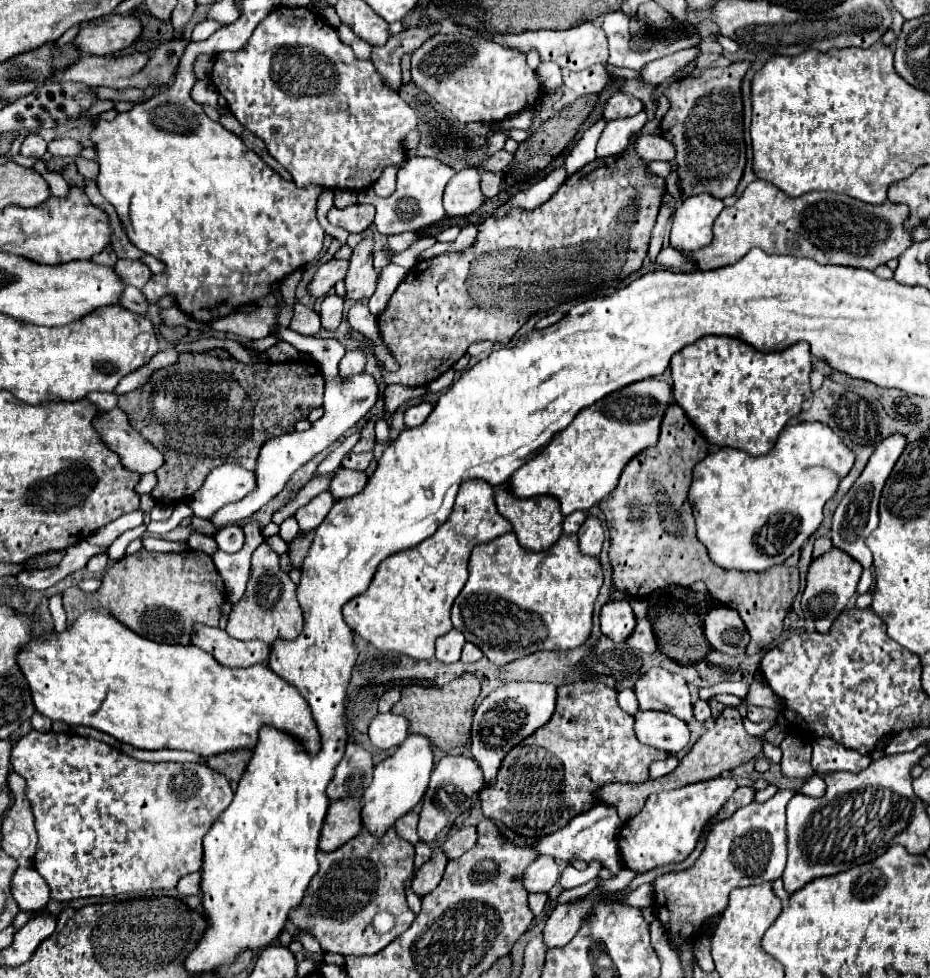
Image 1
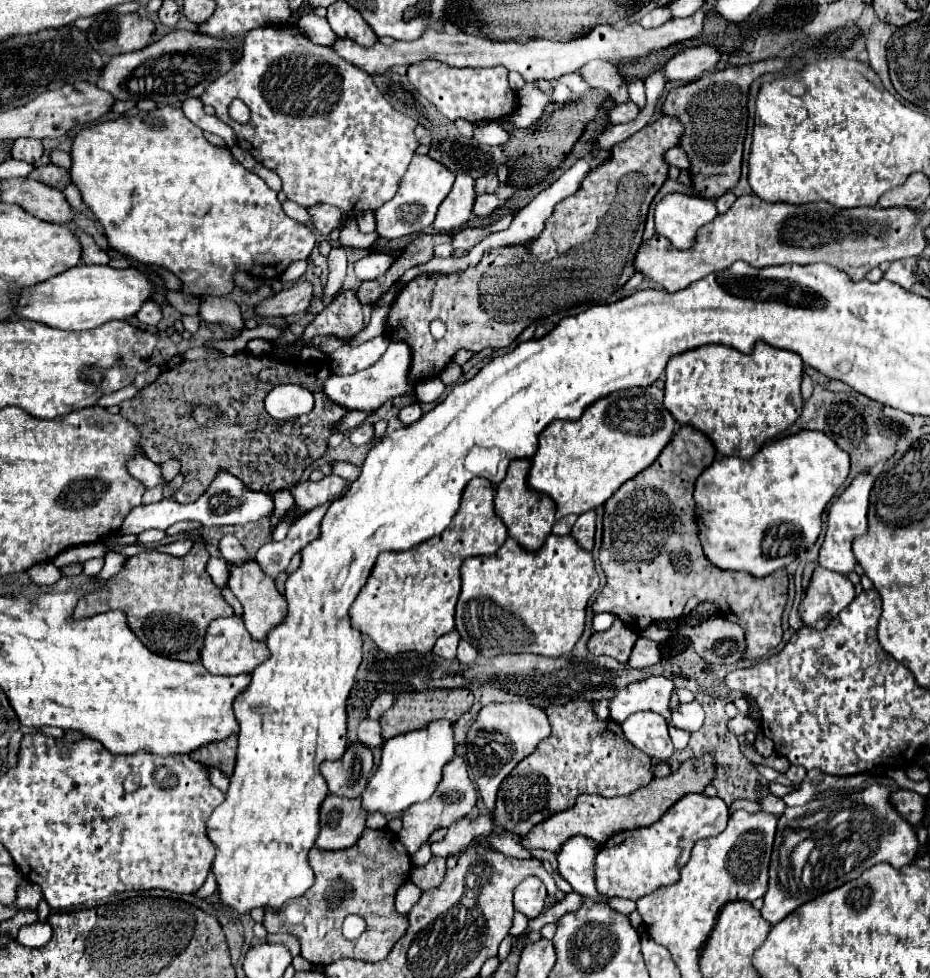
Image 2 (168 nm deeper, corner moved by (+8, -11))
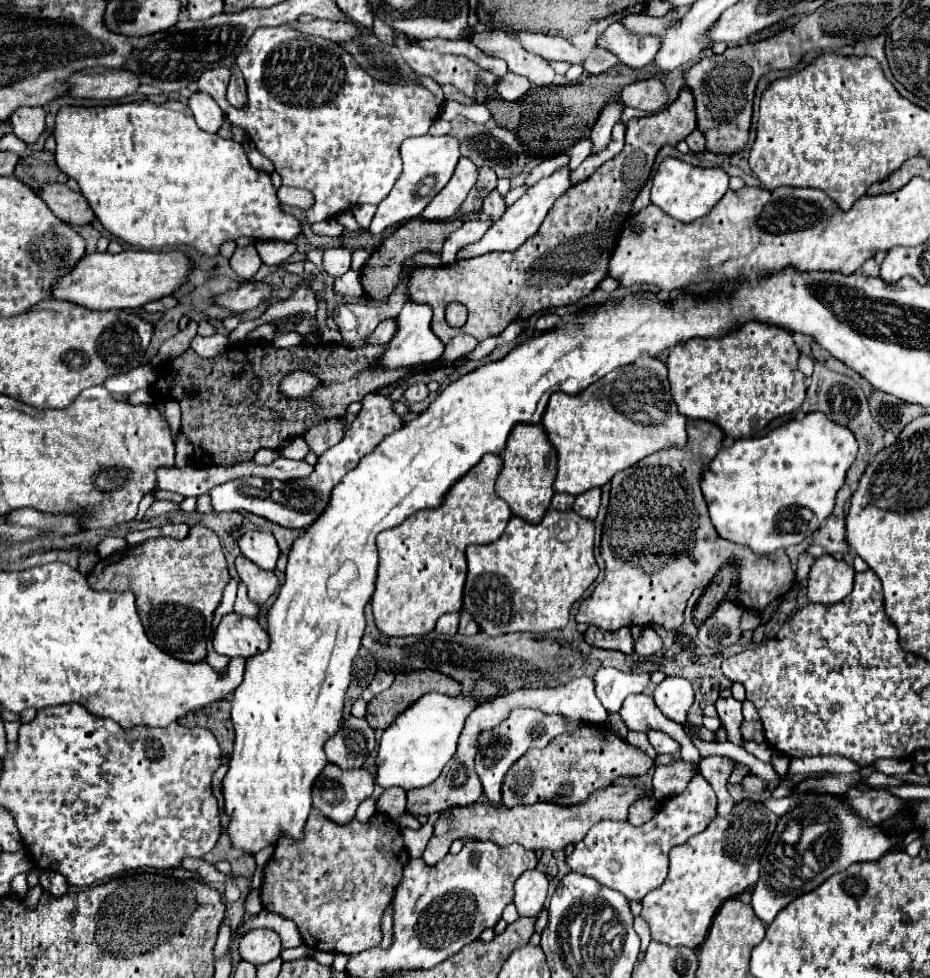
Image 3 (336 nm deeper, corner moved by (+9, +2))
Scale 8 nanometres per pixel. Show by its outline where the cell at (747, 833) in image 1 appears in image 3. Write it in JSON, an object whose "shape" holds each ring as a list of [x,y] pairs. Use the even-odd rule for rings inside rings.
{"shape":[[[741,802],[735,804],[735,808],[727,816],[717,816],[703,832],[695,834],[689,838],[685,844],[675,846],[669,854],[669,876],[665,882],[651,890],[643,898],[643,910],[641,916],[651,928],[651,938],[657,942],[663,942],[667,946],[685,946],[685,948],[699,948],[701,942],[705,940],[711,920],[719,906],[733,896],[739,896],[741,892],[749,890],[755,886],[759,878],[759,858],[763,850],[767,848],[767,842],[777,826],[777,814],[767,810],[761,804],[753,802]]]}

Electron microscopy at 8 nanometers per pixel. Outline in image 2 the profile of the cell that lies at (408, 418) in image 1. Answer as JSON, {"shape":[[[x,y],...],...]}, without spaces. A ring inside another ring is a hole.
{"shape":[[[410,403],[406,407],[400,409],[400,421],[404,425],[410,425],[414,421],[418,421],[422,417],[422,409],[420,409],[420,403]]]}

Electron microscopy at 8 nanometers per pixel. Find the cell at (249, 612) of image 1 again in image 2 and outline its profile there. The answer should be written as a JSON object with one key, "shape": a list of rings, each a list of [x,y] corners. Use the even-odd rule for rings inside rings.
{"shape":[[[250,561],[250,563],[242,563],[242,565],[236,565],[232,571],[230,571],[230,589],[232,593],[238,597],[238,601],[242,603],[244,607],[244,625],[248,629],[248,633],[258,639],[258,641],[264,641],[268,631],[272,627],[276,627],[284,617],[286,617],[286,599],[278,593],[276,585],[274,585],[274,579],[268,577],[256,561]]]}

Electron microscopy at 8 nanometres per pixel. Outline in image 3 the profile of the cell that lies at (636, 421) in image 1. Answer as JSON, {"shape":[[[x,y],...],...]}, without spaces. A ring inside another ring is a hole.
{"shape":[[[639,358],[635,366],[625,366],[623,370],[613,370],[611,374],[605,374],[599,382],[595,382],[595,386],[583,390],[579,398],[567,398],[567,394],[553,394],[541,424],[559,460],[557,492],[579,496],[591,488],[605,486],[617,472],[637,464],[645,456],[673,446],[683,448],[687,442],[685,422],[687,418],[679,414],[677,404],[671,398],[667,368],[657,358]]]}

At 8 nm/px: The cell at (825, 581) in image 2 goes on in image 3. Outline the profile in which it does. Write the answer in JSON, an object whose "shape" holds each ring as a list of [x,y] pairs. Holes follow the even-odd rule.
{"shape":[[[831,554],[817,558],[809,572],[807,596],[815,604],[837,604],[853,590],[855,570]]]}

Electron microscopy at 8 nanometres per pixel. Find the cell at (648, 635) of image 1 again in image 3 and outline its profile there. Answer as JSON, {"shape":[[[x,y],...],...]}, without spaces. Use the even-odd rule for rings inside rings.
{"shape":[[[645,626],[639,640],[635,642],[635,652],[639,656],[651,656],[661,650],[661,638],[653,626]]]}

